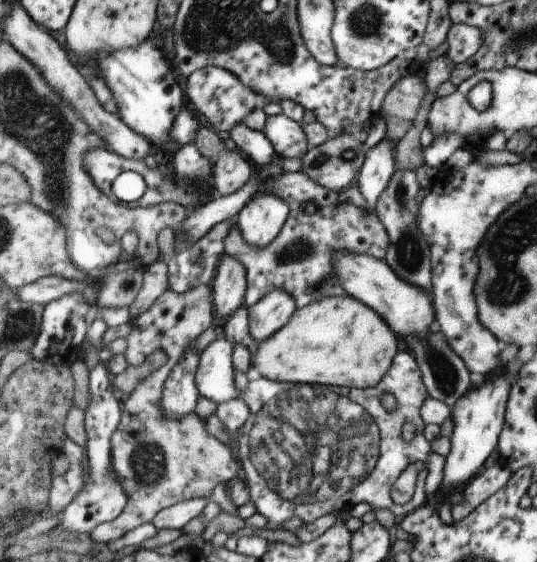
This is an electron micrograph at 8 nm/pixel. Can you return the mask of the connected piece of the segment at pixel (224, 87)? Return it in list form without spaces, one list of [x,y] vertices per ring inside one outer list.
[[[209,66],[196,71],[186,83],[186,87],[188,101],[196,109],[198,117],[223,136],[229,135],[231,130],[244,120],[256,101],[254,92],[240,83],[231,72],[219,66]]]

